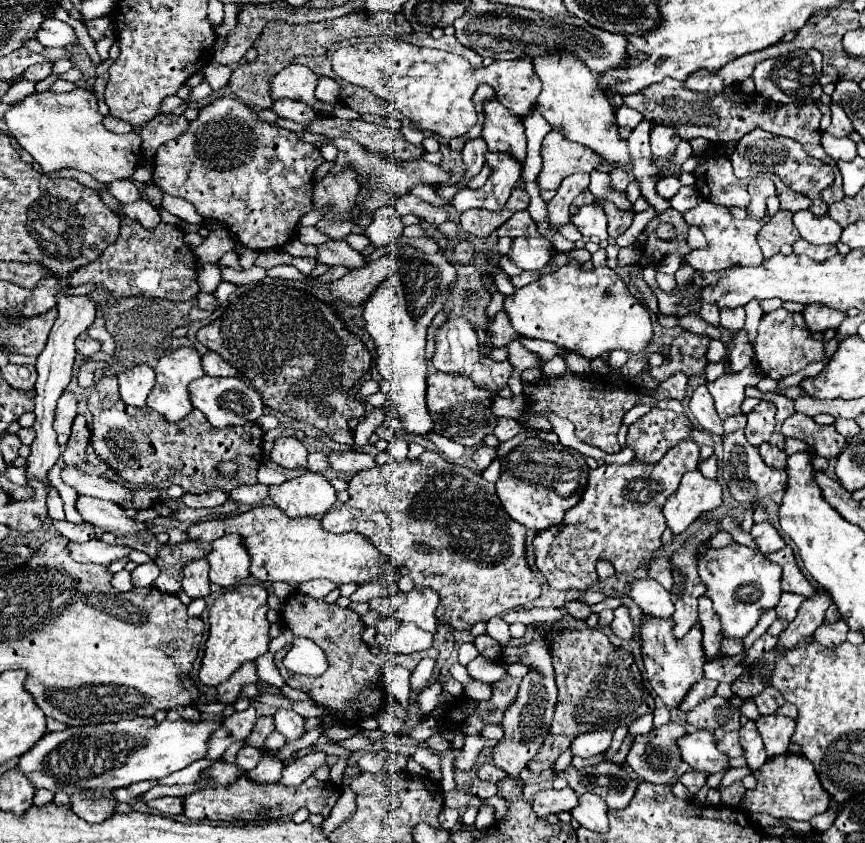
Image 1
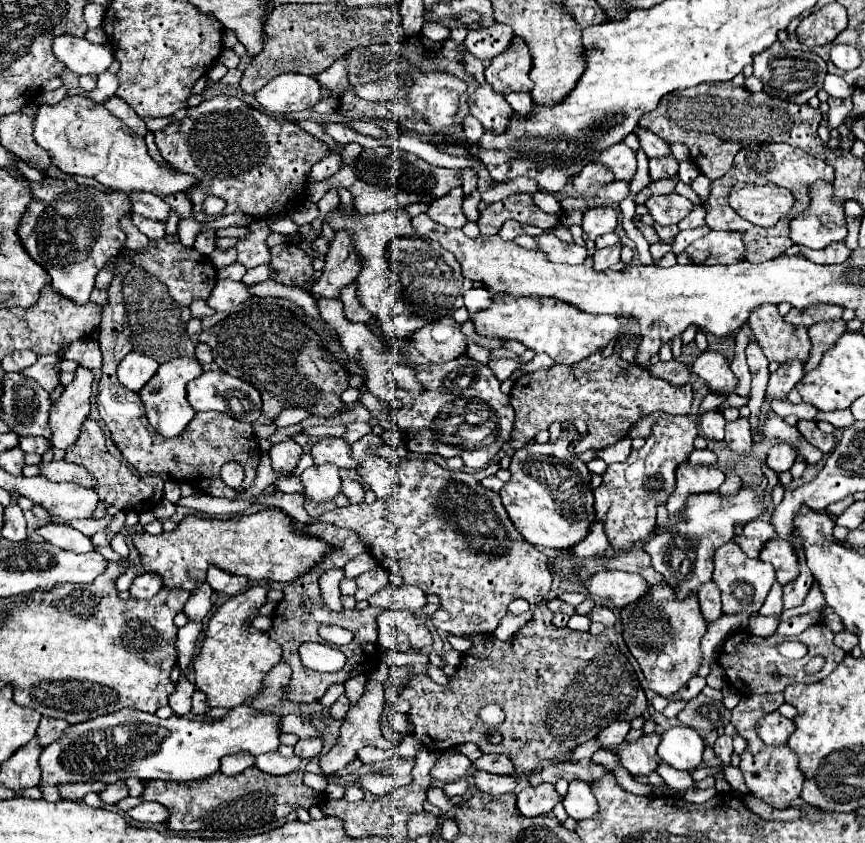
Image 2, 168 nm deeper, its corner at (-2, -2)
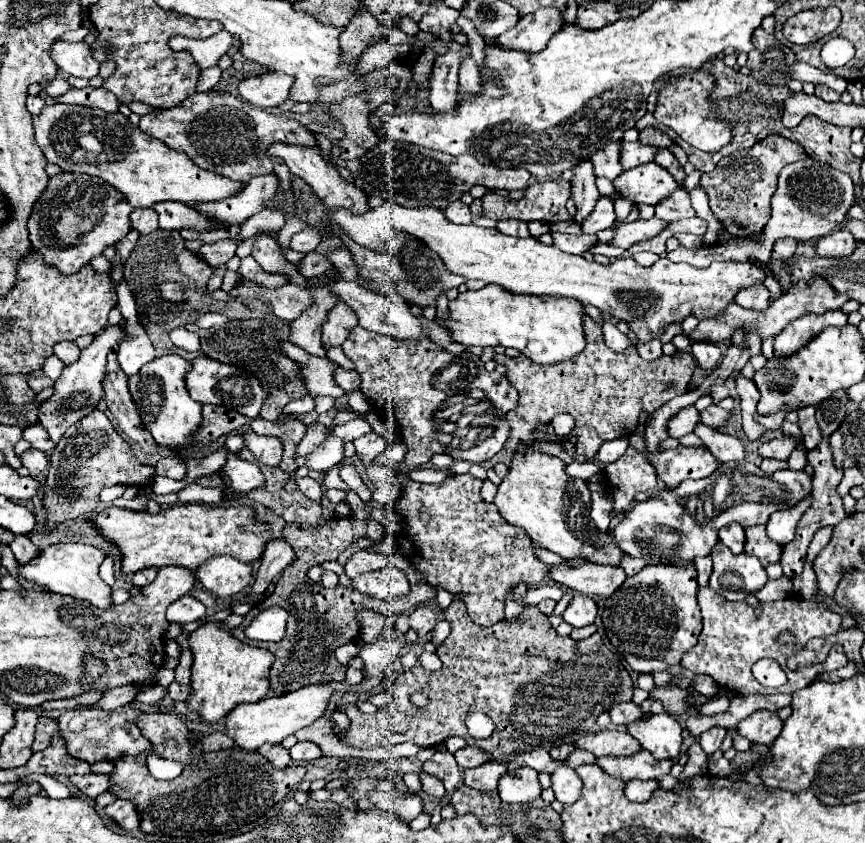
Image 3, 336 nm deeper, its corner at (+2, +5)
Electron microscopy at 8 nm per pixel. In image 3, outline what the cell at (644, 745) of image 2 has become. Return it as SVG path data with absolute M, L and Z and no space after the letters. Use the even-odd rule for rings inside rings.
M615 728L581 736L575 742L575 746L581 750L589 750L595 756L615 756L615 758L635 756L637 752L641 752L641 744L633 736L629 736L629 732Z

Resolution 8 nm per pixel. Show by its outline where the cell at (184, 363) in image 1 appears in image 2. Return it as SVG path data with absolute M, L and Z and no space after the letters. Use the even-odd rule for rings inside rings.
M181 357L181 359L171 359L167 363L163 363L157 373L153 375L153 379L149 379L149 383L145 383L145 387L139 391L139 397L145 405L145 415L151 423L151 427L155 431L159 431L163 437L177 437L181 435L181 431L187 427L187 423L193 419L195 411L193 407L189 405L187 401L187 383L191 379L195 379L197 375L201 375L201 367L195 359L189 359L189 357Z

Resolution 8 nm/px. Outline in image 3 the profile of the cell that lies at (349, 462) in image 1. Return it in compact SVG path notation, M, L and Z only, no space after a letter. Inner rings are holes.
M311 424L303 436L303 440L297 446L297 456L311 454L319 444L323 444L329 438L329 428L323 424Z

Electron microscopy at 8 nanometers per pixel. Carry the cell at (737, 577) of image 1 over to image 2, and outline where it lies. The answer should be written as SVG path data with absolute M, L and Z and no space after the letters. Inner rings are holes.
M735 541L725 543L715 551L715 571L713 571L713 581L721 589L721 601L723 601L723 611L725 615L739 613L739 611L753 611L757 613L775 583L775 571L771 563L765 563L761 559L751 559L747 557Z

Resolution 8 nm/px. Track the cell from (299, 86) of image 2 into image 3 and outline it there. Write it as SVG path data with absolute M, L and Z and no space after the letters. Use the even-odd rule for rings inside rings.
M273 72L273 74L245 78L239 84L239 94L253 106L271 108L283 104L289 98L291 86L293 86L293 76L283 72Z

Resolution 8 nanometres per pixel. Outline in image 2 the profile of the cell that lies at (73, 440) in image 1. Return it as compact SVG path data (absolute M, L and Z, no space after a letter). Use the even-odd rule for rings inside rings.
M87 419L83 423L83 429L81 429L77 441L65 449L65 461L85 467L93 475L93 479L95 479L95 491L99 495L99 503L97 503L97 509L93 511L91 519L105 517L105 509L109 505L117 505L123 511L135 511L135 513L153 511L159 505L159 501L163 499L163 483L165 483L165 479L161 475L137 473L135 467L131 467L125 459L113 457L109 453L109 449L107 449L105 431L101 429L99 421Z

